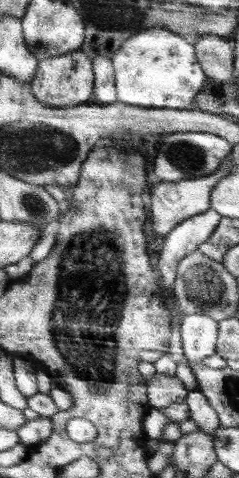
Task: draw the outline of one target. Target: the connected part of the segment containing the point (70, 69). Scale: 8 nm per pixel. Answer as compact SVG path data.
M83 49L67 55L58 55L46 59L38 67L38 76L32 82L34 94L45 105L55 107L75 107L76 105L94 102L96 90L96 71L94 59Z

